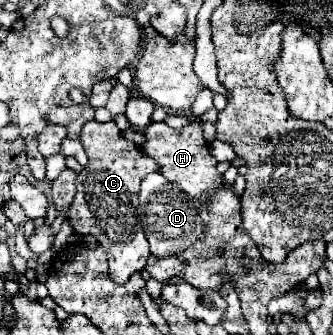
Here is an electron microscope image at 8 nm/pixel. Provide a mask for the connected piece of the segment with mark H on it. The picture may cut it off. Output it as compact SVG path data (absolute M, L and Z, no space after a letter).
M152 122L144 130L144 138L146 138L146 142L142 142L140 150L146 156L150 156L152 160L156 160L160 164L160 174L168 182L178 184L188 196L192 196L192 198L208 196L208 194L214 194L224 184L222 174L216 170L218 160L212 158L210 144L204 140L200 124L190 124L186 128L166 132L164 122Z

